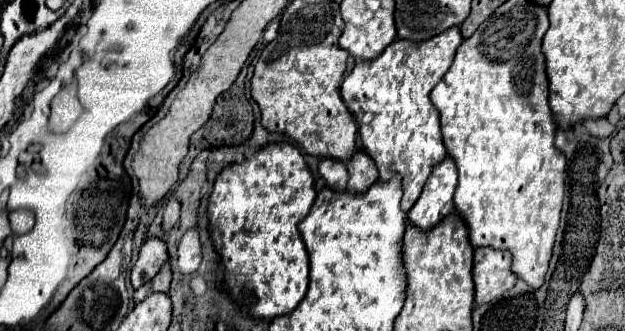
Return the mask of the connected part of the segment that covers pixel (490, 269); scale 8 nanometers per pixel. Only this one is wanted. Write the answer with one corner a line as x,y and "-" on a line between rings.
492,247
474,251
474,303
484,305
514,287
516,277
510,271
510,253

